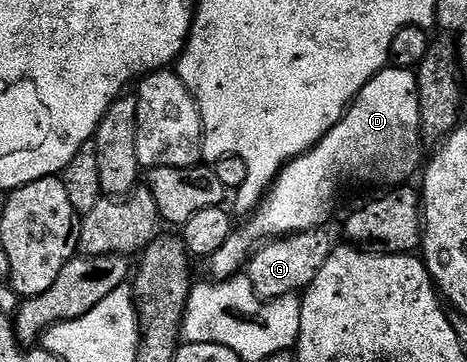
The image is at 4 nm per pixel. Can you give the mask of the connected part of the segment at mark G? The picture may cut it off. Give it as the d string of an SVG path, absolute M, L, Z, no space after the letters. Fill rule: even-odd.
M324 229L303 231L297 235L273 239L257 247L246 264L246 274L250 285L254 285L254 293L258 293L265 301L303 293L314 277L318 277L322 265L326 265L326 257L330 257L332 252L334 240L326 232Z

